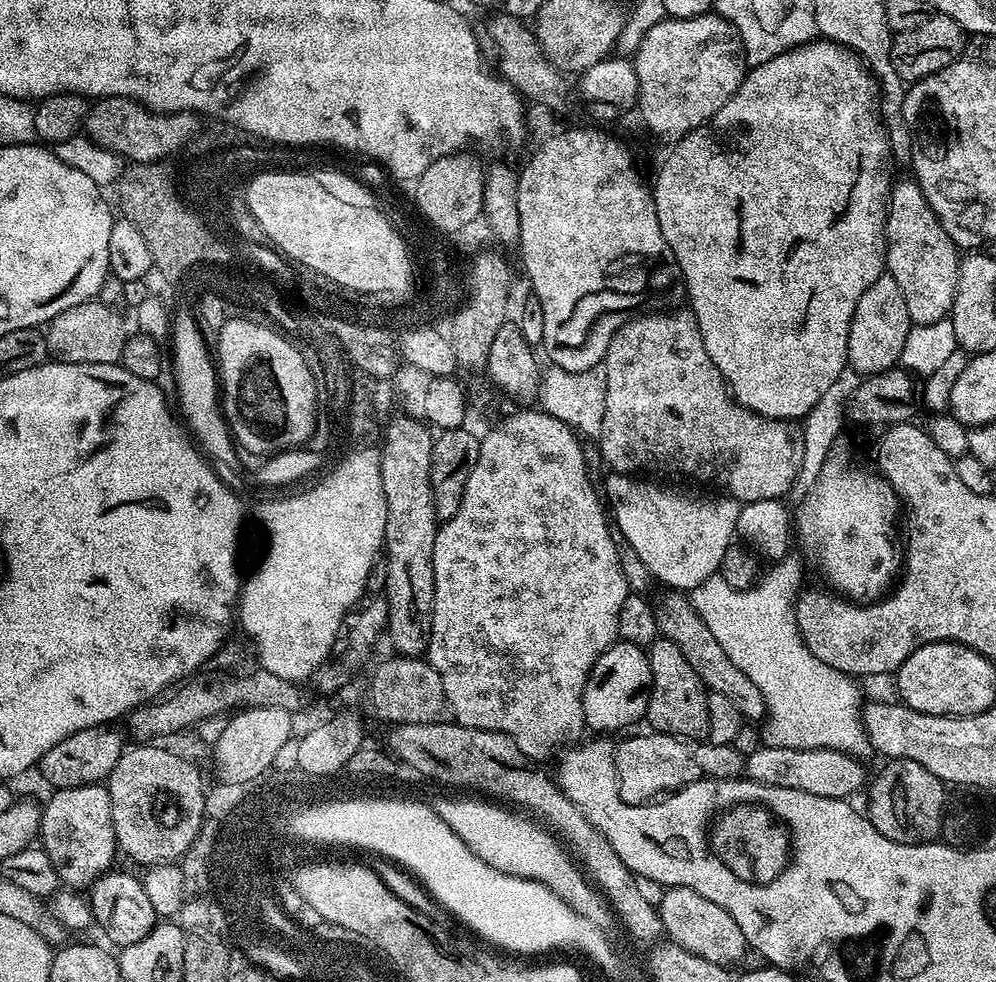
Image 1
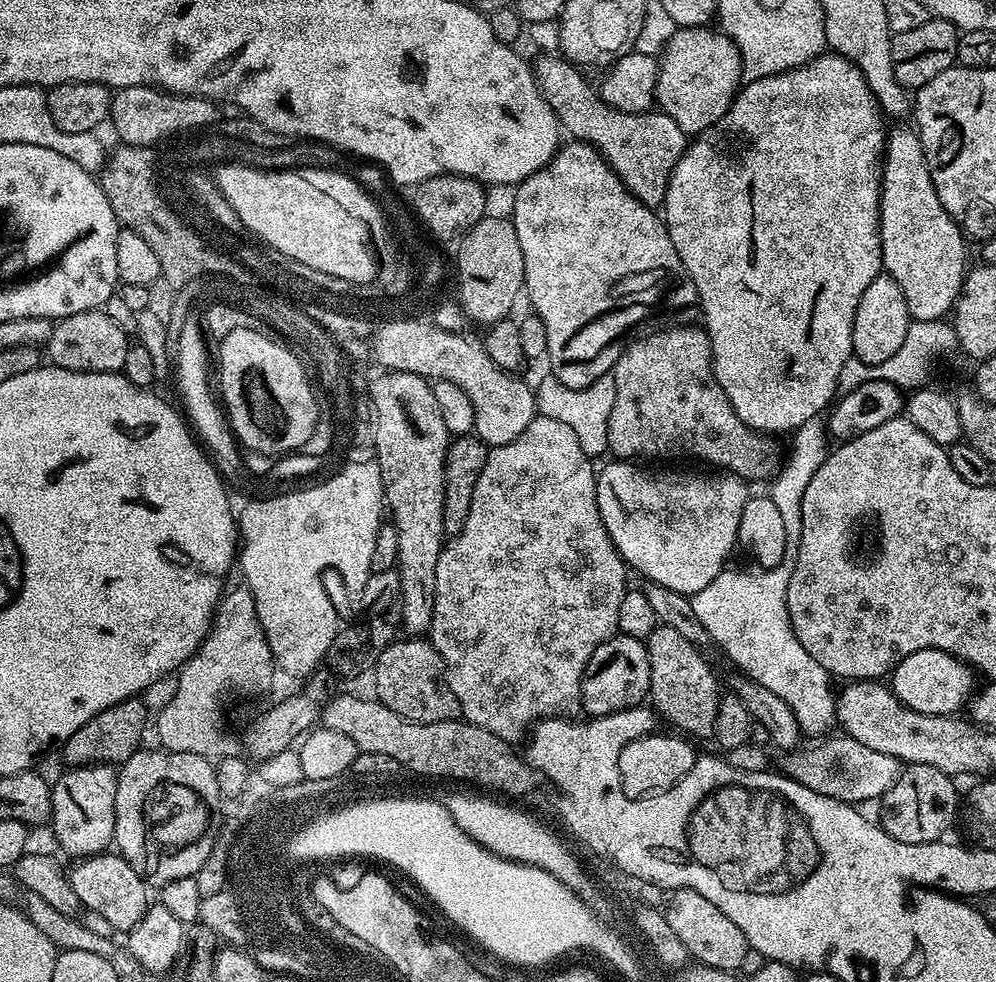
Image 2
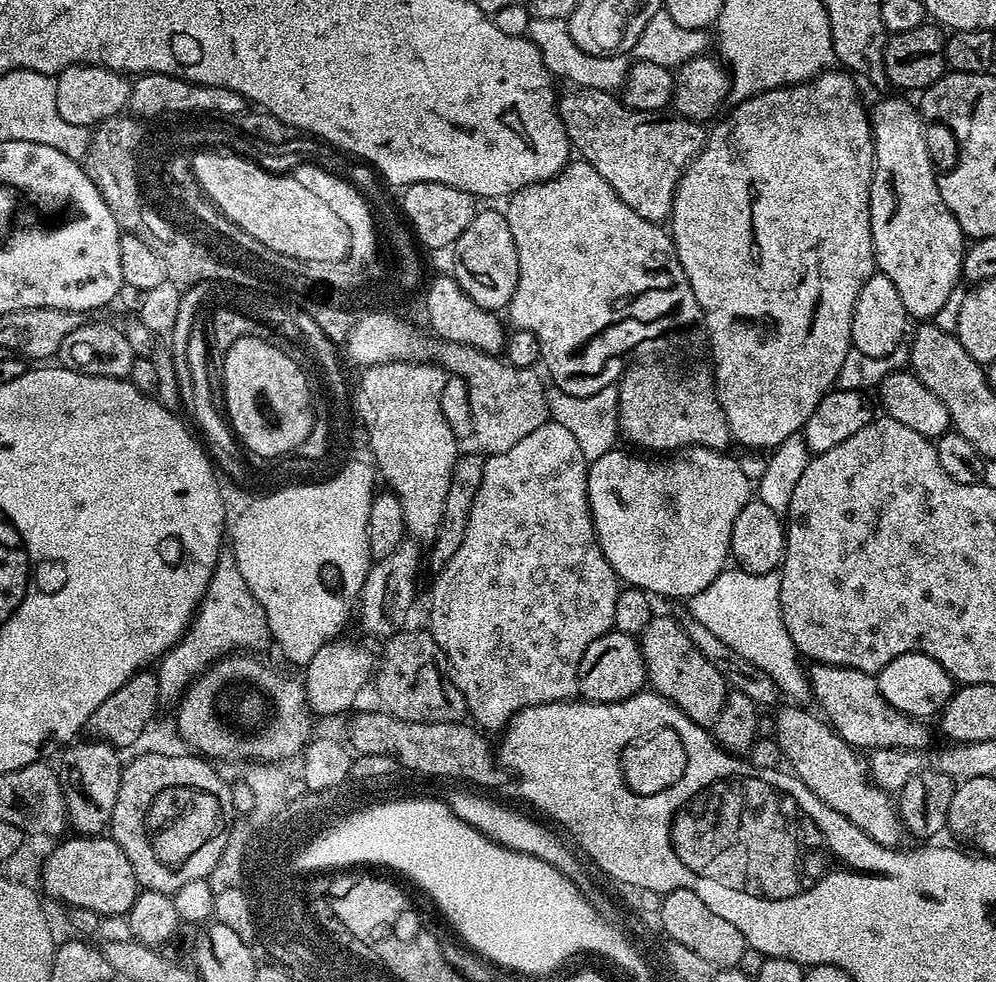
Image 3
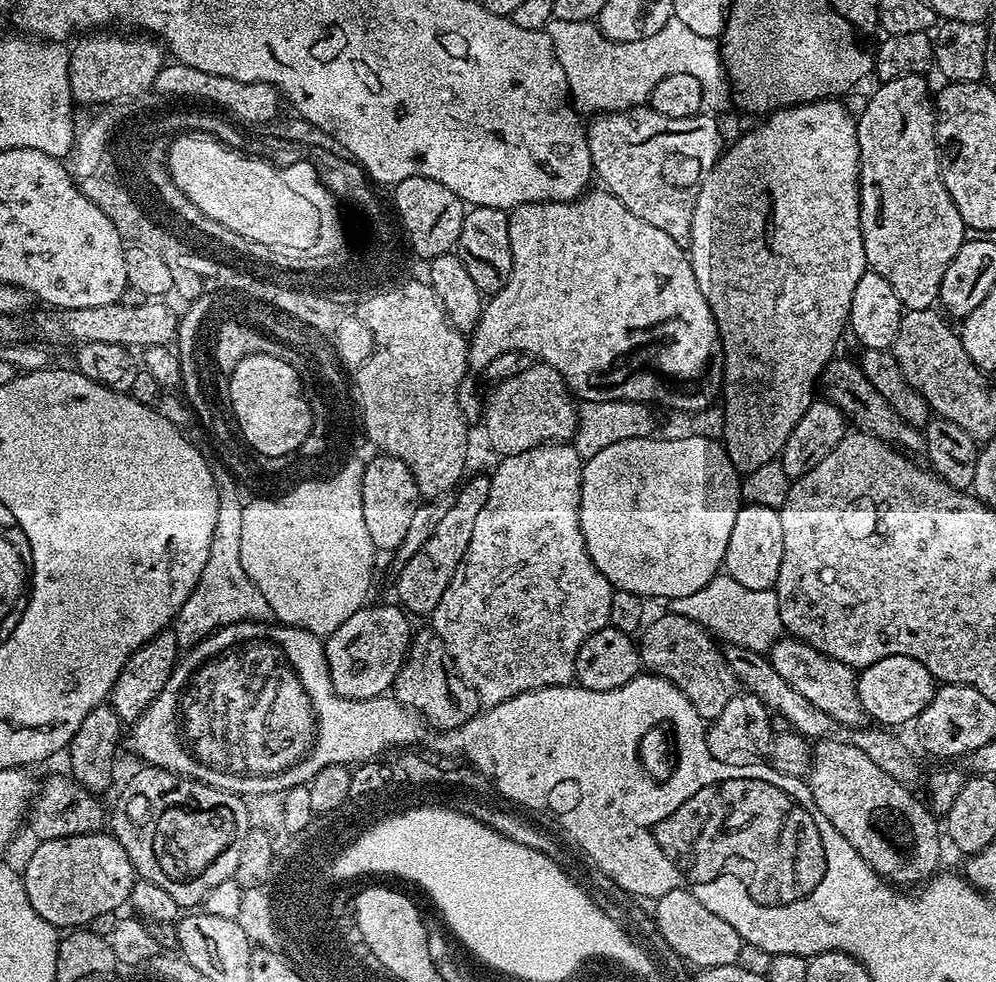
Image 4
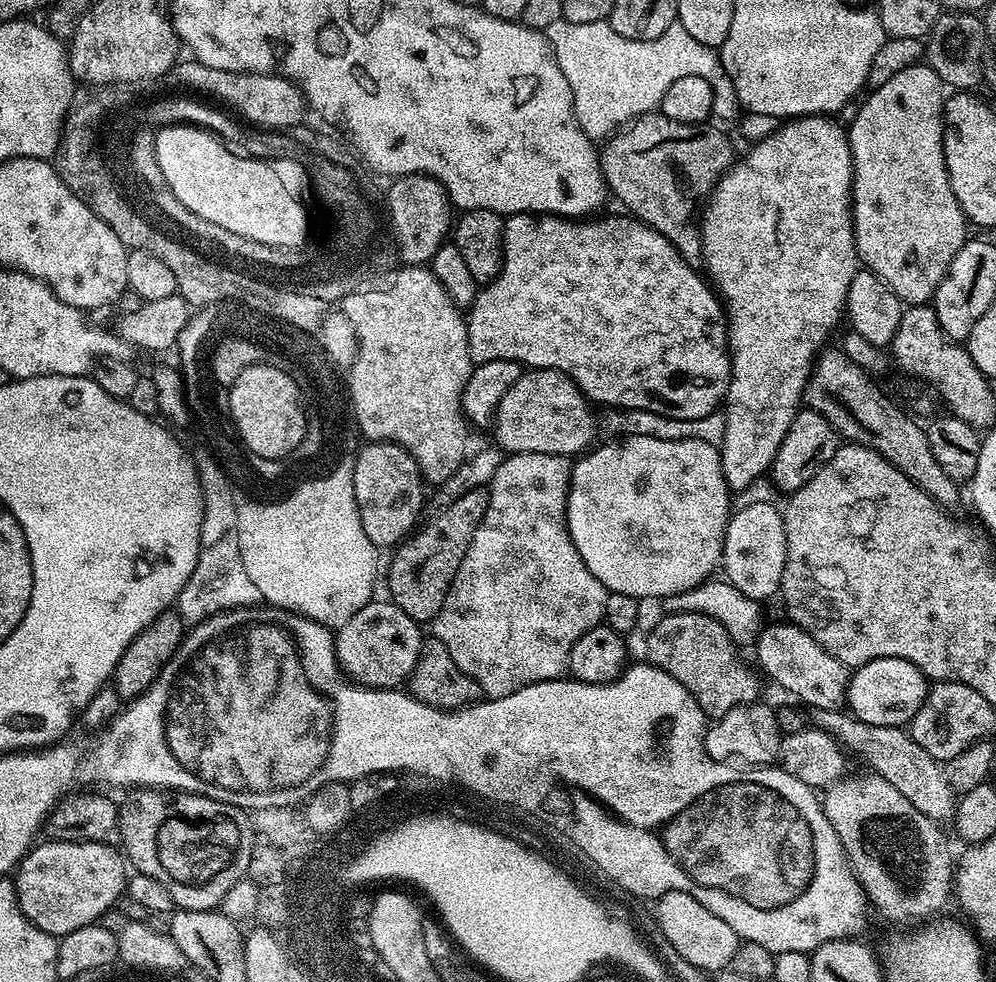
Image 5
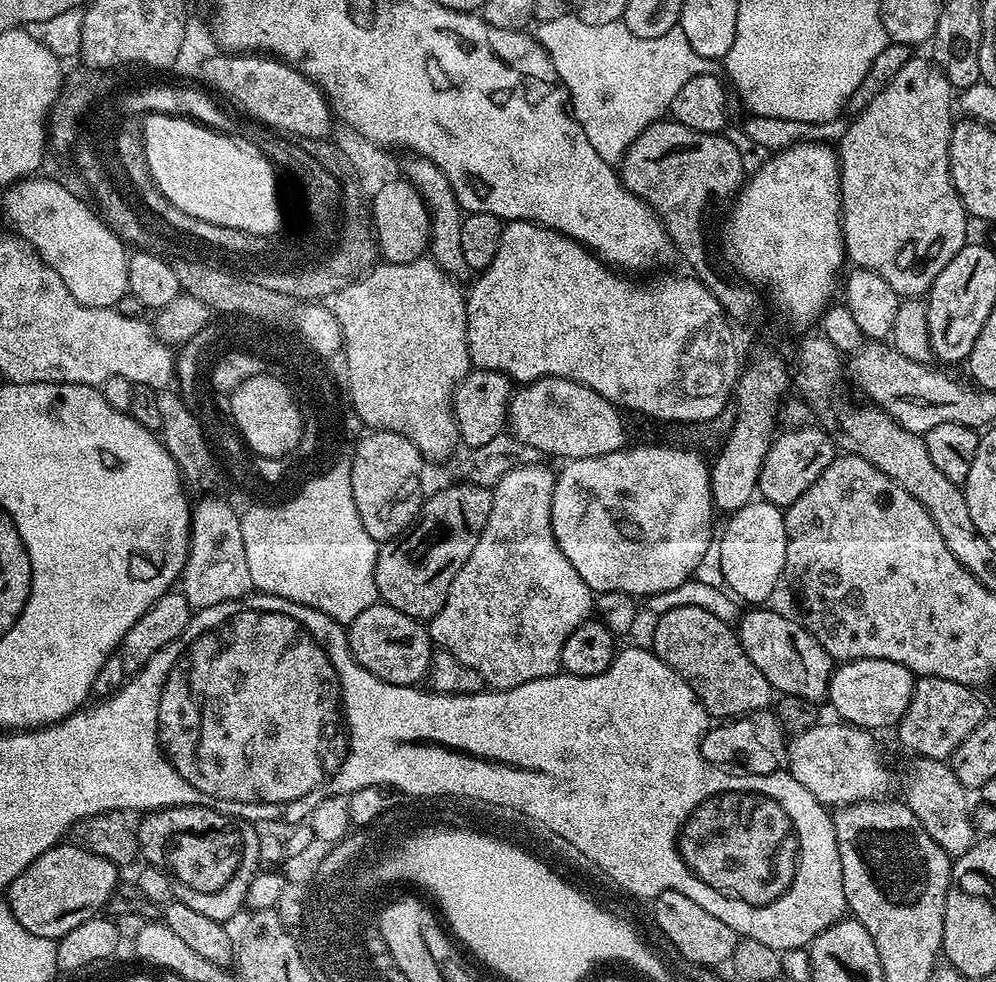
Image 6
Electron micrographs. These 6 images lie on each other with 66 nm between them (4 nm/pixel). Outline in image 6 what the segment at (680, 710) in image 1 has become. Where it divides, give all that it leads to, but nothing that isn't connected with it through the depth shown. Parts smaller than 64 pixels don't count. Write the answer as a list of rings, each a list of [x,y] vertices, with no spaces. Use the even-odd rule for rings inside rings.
[[[678,606],[659,613],[655,620],[651,651],[688,683],[709,717],[749,716],[771,705],[768,703],[774,697],[774,689],[766,682],[766,674],[742,650],[737,629],[729,621],[710,614],[710,610],[702,610],[702,606]]]

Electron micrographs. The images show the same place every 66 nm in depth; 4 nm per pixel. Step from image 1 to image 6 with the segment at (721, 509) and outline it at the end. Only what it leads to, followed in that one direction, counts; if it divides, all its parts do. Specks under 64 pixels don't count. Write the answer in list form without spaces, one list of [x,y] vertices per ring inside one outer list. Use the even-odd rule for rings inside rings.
[[[648,444],[645,448],[632,447],[622,447],[614,454],[570,460],[563,465],[564,469],[559,469],[552,499],[552,529],[562,554],[566,554],[566,558],[570,558],[570,566],[574,566],[574,570],[578,570],[578,574],[582,574],[582,580],[586,582],[586,586],[592,588],[593,593],[625,592],[637,598],[647,598],[659,592],[674,590],[674,586],[682,586],[686,581],[693,579],[697,575],[696,567],[708,556],[708,547],[711,544],[711,548],[713,547],[712,478],[706,460],[704,464],[703,458],[696,452],[687,452],[684,448],[663,448],[660,444]]]

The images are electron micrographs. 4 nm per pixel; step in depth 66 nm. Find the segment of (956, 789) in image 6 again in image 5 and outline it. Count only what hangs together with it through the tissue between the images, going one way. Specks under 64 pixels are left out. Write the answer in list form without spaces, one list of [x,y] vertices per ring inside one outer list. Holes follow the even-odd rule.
[[[808,708],[806,714],[812,719],[809,720],[811,727],[822,729],[842,746],[852,747],[864,756],[867,767],[876,775],[886,778],[894,790],[901,792],[914,805],[914,810],[922,810],[926,818],[937,822],[951,821],[956,815],[958,793],[952,788],[941,761],[926,754],[926,750],[914,742],[911,731],[894,726],[870,726],[840,708]]]

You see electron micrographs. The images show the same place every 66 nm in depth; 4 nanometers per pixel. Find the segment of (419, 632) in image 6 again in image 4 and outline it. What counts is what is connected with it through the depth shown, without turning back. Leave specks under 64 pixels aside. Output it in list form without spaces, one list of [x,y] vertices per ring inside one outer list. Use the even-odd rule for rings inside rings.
[[[393,604],[359,608],[324,640],[330,682],[339,696],[348,700],[369,700],[383,696],[391,689],[398,670],[408,656],[408,645],[414,635],[414,627],[408,621],[409,613]]]

